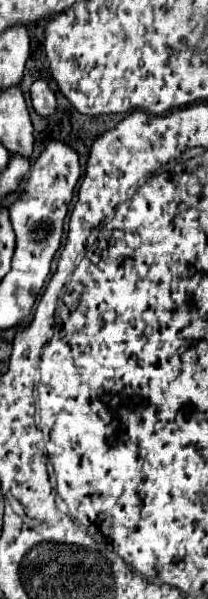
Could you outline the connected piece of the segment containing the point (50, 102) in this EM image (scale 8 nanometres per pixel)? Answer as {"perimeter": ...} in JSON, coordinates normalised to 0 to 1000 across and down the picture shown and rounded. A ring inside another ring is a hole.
{"perimeter":[[[173,134],[144,144],[144,164],[154,164],[154,177],[192,194],[240,194],[269,184],[269,160],[240,150],[240,144],[221,140],[221,134]]]}

